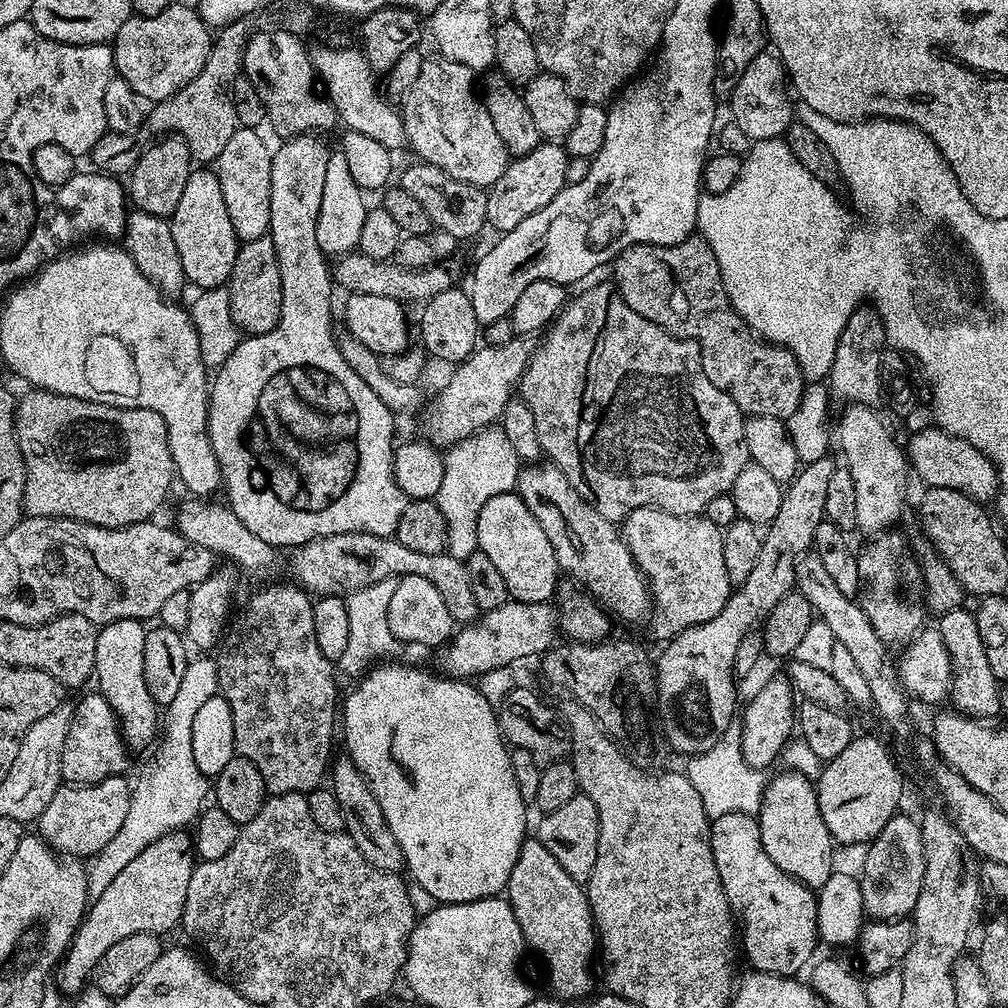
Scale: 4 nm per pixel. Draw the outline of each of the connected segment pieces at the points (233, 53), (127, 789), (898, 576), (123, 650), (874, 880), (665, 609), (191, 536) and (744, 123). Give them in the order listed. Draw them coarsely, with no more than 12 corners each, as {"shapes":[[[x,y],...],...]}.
{"shapes":[[[251,19],[215,33],[206,66],[153,103],[147,131],[211,165],[236,133],[232,87]],[[123,775],[61,786],[40,839],[95,856],[122,830],[132,801]],[[896,530],[859,549],[858,603],[881,640],[926,624],[924,579]],[[148,628],[97,631],[95,687],[133,753],[158,736],[146,674]],[[897,814],[859,877],[872,920],[911,917],[926,874],[920,825]],[[639,508],[622,535],[674,637],[734,586],[707,516]],[[225,503],[180,504],[174,527],[250,572],[264,572],[277,549],[246,530]],[[775,51],[746,66],[731,119],[753,142],[794,123],[790,81]]]}

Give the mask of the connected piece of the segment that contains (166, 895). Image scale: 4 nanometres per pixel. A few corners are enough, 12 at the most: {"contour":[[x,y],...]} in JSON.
{"contour":[[194,840],[150,842],[88,911],[58,965],[83,992],[129,934],[184,918]]}

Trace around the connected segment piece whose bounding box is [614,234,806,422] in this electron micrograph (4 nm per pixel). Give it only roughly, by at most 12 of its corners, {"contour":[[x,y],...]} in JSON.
{"contour":[[703,236],[619,249],[626,306],[700,347],[745,417],[794,414],[806,383],[753,332]]}

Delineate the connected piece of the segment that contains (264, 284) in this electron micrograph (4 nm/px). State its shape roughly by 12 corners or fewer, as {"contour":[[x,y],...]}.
{"contour":[[271,235],[237,247],[226,287],[241,333],[274,330],[282,278]]}

